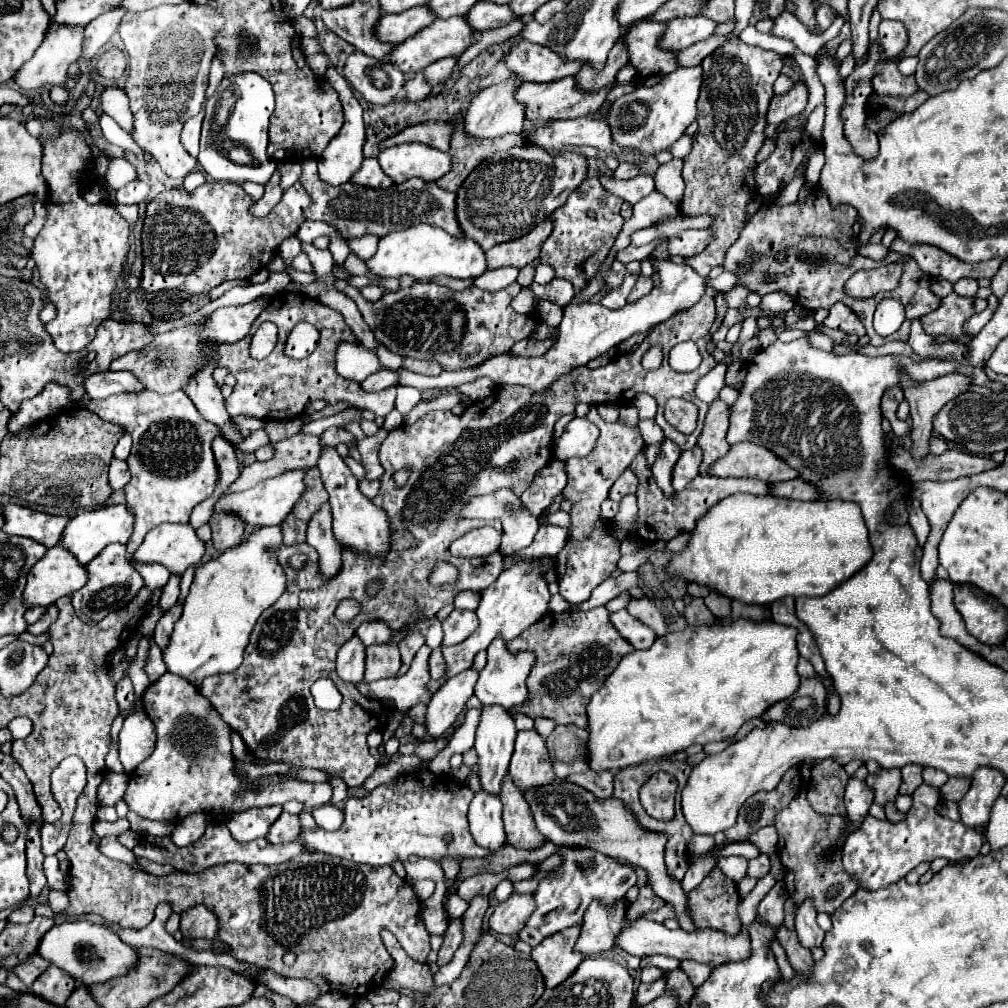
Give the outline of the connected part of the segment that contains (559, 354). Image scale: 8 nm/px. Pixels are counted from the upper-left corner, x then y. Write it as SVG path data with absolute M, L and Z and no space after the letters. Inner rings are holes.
M657 260L659 266L659 274L661 274L661 282L657 288L653 288L647 296L639 298L637 302L631 302L619 310L609 310L603 308L597 302L583 302L583 304L569 304L563 308L563 320L559 324L559 338L555 342L555 346L539 358L525 358L525 356L517 356L511 352L505 352L503 356L493 356L491 360L475 366L475 368L467 368L467 370L457 370L457 372L441 372L439 376L423 376L423 374L415 374L409 372L405 368L399 368L399 386L413 386L417 390L425 390L425 388L451 388L481 376L491 378L495 384L521 384L521 386L529 386L535 392L543 392L543 388L547 388L551 382L555 382L561 374L577 368L577 366L585 366L589 360L605 354L609 348L617 346L619 342L623 342L625 338L637 334L637 332L645 332L651 326L669 320L671 316L675 316L677 312L691 308L693 304L699 302L699 298L703 296L705 288L707 288L707 280L699 276L691 266L687 264L675 264L671 260Z

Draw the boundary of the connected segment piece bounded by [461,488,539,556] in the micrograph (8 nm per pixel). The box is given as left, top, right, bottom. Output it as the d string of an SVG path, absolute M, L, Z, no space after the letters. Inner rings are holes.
M497 490L487 496L475 496L461 510L467 518L499 518L503 522L503 542L501 552L511 556L533 542L539 530L537 518L521 508L521 500L511 490Z

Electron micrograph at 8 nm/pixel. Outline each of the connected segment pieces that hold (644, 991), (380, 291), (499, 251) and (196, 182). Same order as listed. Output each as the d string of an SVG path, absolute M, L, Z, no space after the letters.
M663 972L663 976L651 984L639 984L637 988L637 996L635 996L635 1002L637 1006L643 1006L647 1002L651 1002L653 998L657 998L659 994L663 994L665 990L665 980L667 980L667 972Z
M365 286L365 288L361 289L361 294L363 294L365 300L369 300L369 302L377 302L377 300L381 300L387 292L389 292L389 290L383 288L383 286Z
M547 218L543 220L543 224L537 224L527 236L497 244L495 248L487 250L485 256L487 256L489 270L501 268L501 266L523 268L525 264L531 264L533 260L537 260L545 238L551 234L551 228L553 228L553 220Z
M191 172L191 174L185 178L185 182L183 182L183 188L191 192L191 190L199 188L203 182L205 182L205 174L203 174L203 172Z

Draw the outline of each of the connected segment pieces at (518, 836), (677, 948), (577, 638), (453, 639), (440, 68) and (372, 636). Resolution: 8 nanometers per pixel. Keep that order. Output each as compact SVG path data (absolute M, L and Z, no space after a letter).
M509 776L503 780L503 790L499 796L503 802L503 824L507 844L515 848L539 848L539 844L545 844L545 838L535 828L523 794L519 794L517 786L511 782Z
M767 874L765 878L761 878L757 882L753 892L747 898L741 900L741 906L739 906L741 930L735 936L727 934L727 932L713 930L713 928L697 928L693 932L685 932L681 928L669 930L663 924L657 924L657 922L651 922L651 920L635 920L635 922L629 922L621 930L615 944L621 946L625 952L629 952L633 956L639 956L639 958L653 956L653 954L663 954L663 956L671 956L671 958L677 958L677 960L695 960L695 962L701 962L701 964L711 964L713 968L719 966L719 964L727 964L727 962L741 962L741 960L749 958L749 952L751 952L751 948L749 948L751 946L751 938L749 938L751 920L749 920L749 916L755 916L757 900L763 900L763 896L773 886L775 886L775 878L771 874Z
M605 606L593 608L589 612L547 612L537 624L521 632L515 640L507 644L511 652L531 650L537 662L527 678L531 698L527 704L511 708L513 712L525 712L533 720L539 716L555 720L555 724L577 724L587 730L587 704L591 696L605 684L607 676L617 668L625 654L635 648L619 636L609 620L609 610Z
M453 610L443 620L445 636L443 636L441 646L453 646L467 640L475 628L477 628L477 616L473 610Z
M449 56L429 64L425 70L423 70L423 76L427 78L427 84L431 84L431 88L437 88L435 84L441 84L444 79L448 78L455 66L455 60L457 57Z
M365 622L357 628L355 636L361 640L363 646L371 646L371 644L383 644L389 640L389 626L385 626L383 622Z

